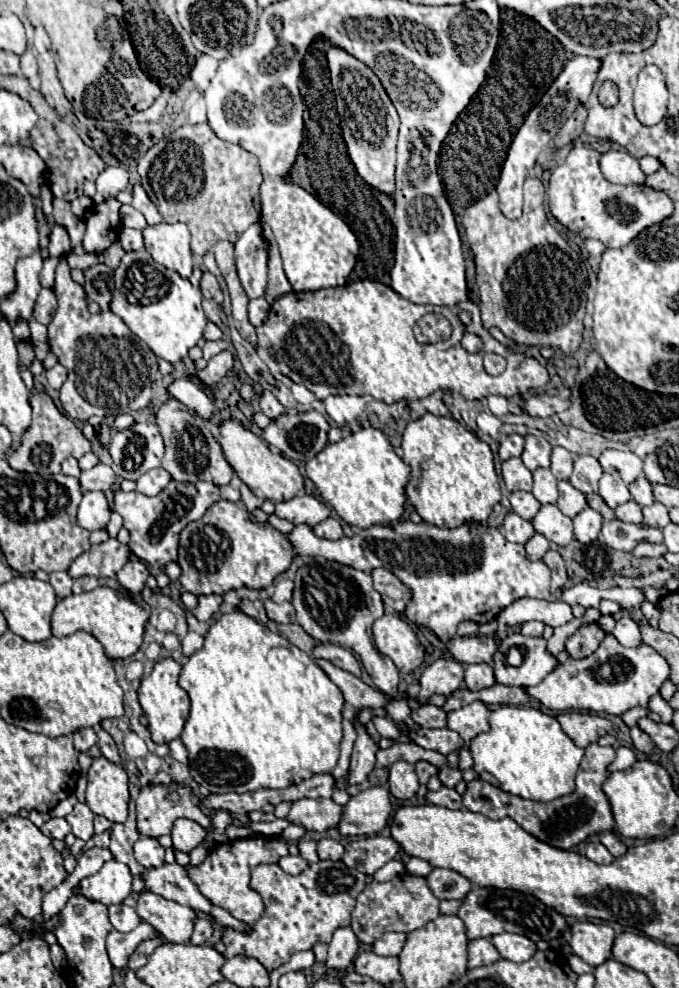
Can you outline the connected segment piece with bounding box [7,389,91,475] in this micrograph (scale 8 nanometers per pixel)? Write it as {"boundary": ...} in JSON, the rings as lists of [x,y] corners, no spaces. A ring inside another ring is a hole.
{"boundary":[[[31,389],[29,403],[33,409],[33,423],[21,435],[21,445],[7,457],[7,463],[15,471],[27,471],[27,473],[39,473],[39,475],[59,473],[63,459],[67,459],[67,457],[79,459],[81,455],[91,451],[91,445],[83,437],[81,429],[55,407],[55,403],[51,401],[51,397],[47,393],[43,393],[39,389]]]}

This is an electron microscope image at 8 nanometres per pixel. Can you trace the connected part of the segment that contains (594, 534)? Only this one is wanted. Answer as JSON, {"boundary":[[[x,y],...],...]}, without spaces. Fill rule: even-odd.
{"boundary":[[[585,507],[581,513],[573,517],[573,527],[575,527],[575,539],[581,543],[591,543],[599,537],[603,525],[603,517],[593,511],[591,507]]]}

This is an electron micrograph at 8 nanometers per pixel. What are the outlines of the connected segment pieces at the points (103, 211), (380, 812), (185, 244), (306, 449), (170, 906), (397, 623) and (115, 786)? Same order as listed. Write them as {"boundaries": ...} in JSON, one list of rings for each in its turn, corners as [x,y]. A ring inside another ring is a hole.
{"boundaries":[[[[117,199],[103,201],[101,205],[93,205],[85,213],[85,237],[83,249],[87,253],[103,253],[111,243],[117,241],[121,231],[119,219],[121,203]]],[[[369,787],[353,795],[349,803],[343,805],[343,815],[337,823],[337,831],[345,837],[373,835],[387,825],[389,815],[389,791],[385,791],[383,787]]],[[[157,223],[143,229],[143,239],[149,255],[165,265],[167,269],[177,271],[181,277],[189,277],[193,271],[191,249],[189,249],[189,229],[185,223]]],[[[307,411],[297,415],[283,413],[277,419],[269,421],[269,425],[263,429],[263,439],[275,449],[279,449],[285,457],[293,461],[307,461],[315,457],[319,451],[323,451],[323,447],[327,445],[327,431],[329,431],[329,423],[317,411]]],[[[143,891],[137,899],[135,911],[143,921],[153,925],[163,937],[167,937],[167,941],[189,943],[193,923],[197,919],[191,907],[183,907],[175,901],[163,899],[157,893]]],[[[385,613],[373,623],[373,637],[377,649],[387,655],[399,671],[413,671],[423,663],[423,647],[413,629],[397,613]]],[[[103,755],[93,759],[93,765],[89,767],[85,803],[95,815],[103,815],[113,823],[123,823],[127,819],[129,805],[125,769],[107,761]]]]}

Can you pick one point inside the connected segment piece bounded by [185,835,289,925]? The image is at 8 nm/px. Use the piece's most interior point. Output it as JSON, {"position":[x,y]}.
{"position":[224,877]}

